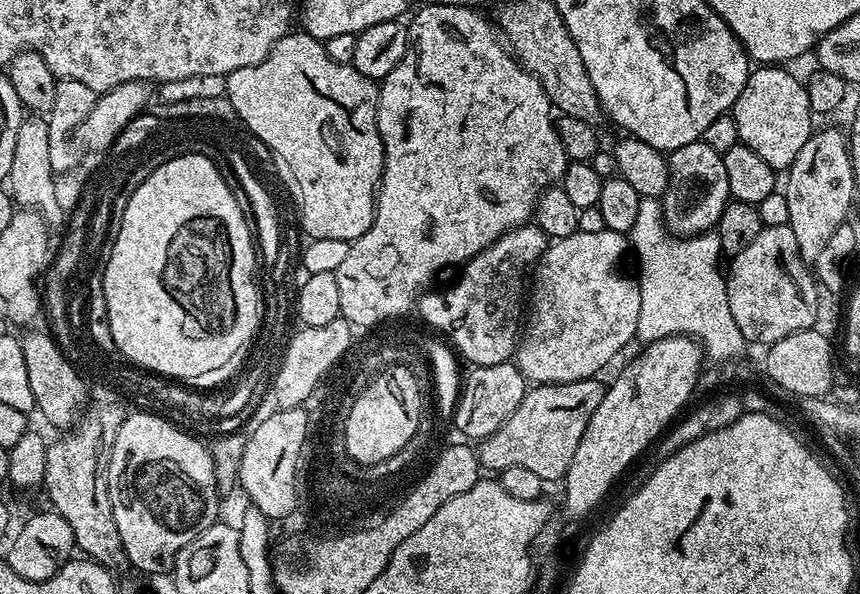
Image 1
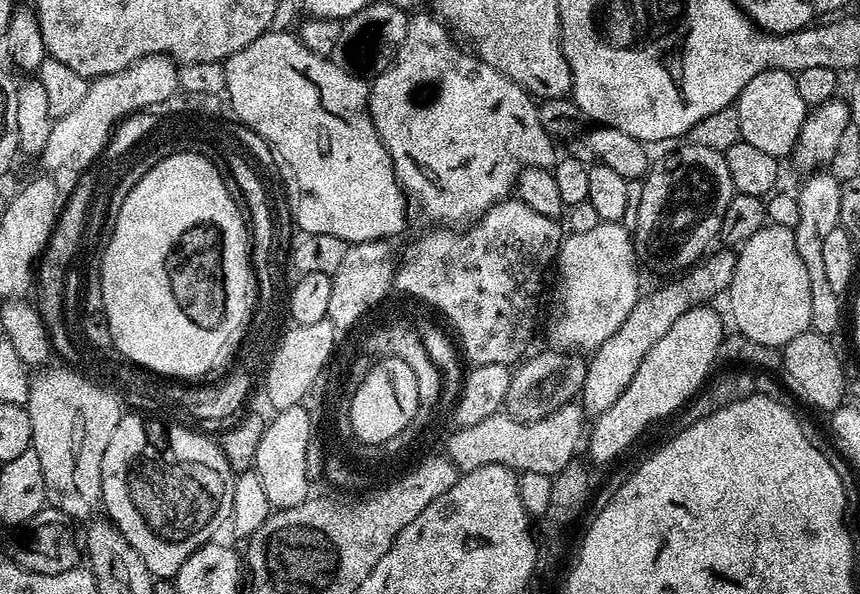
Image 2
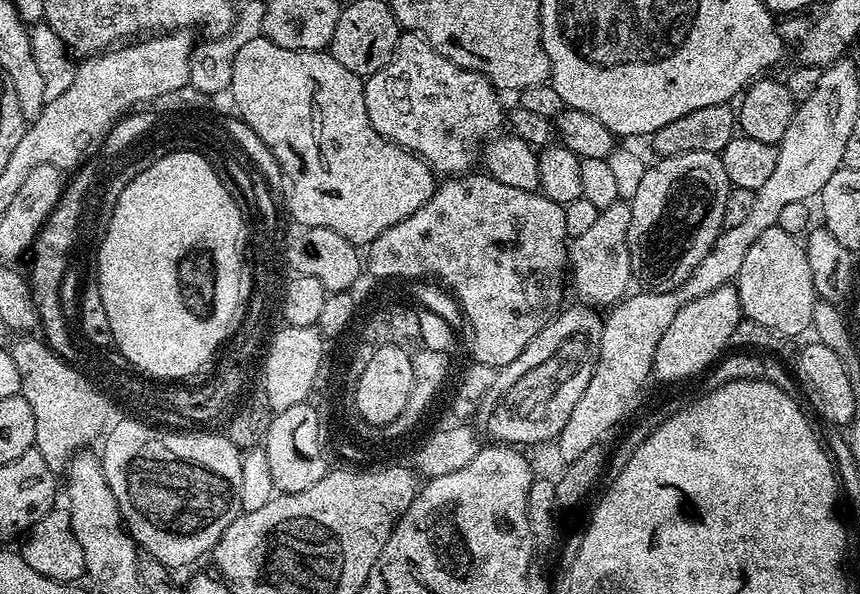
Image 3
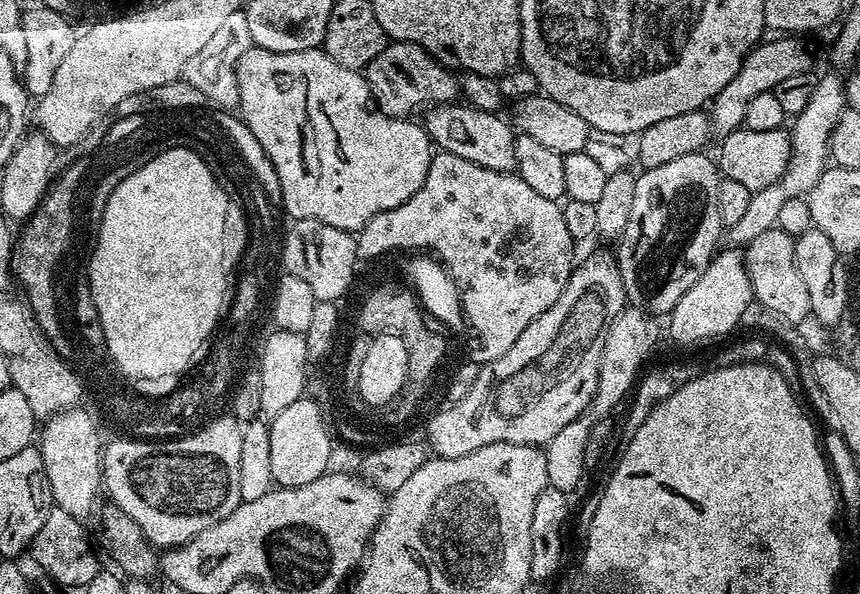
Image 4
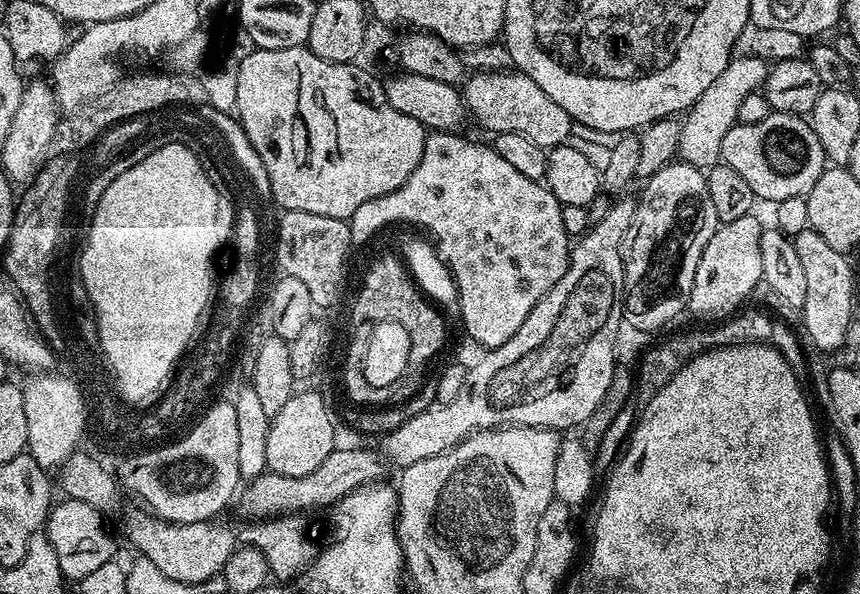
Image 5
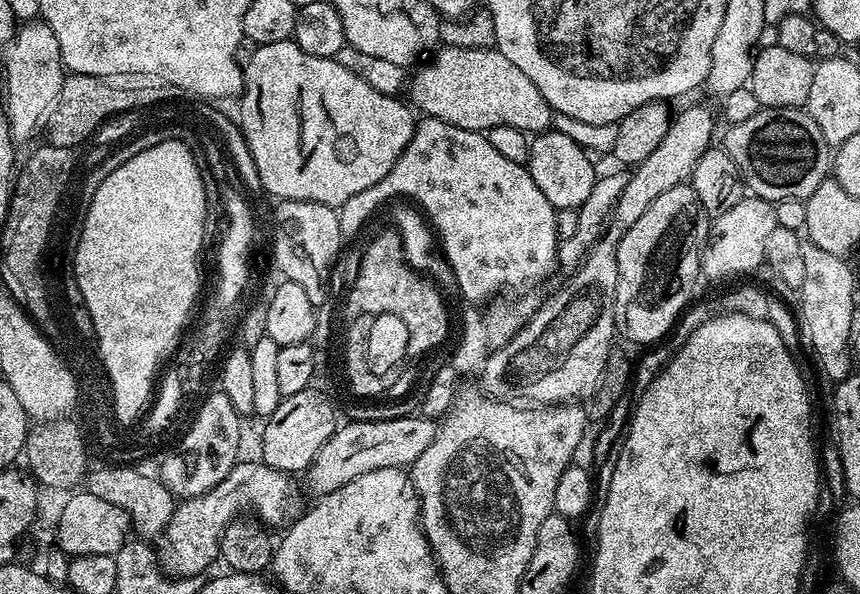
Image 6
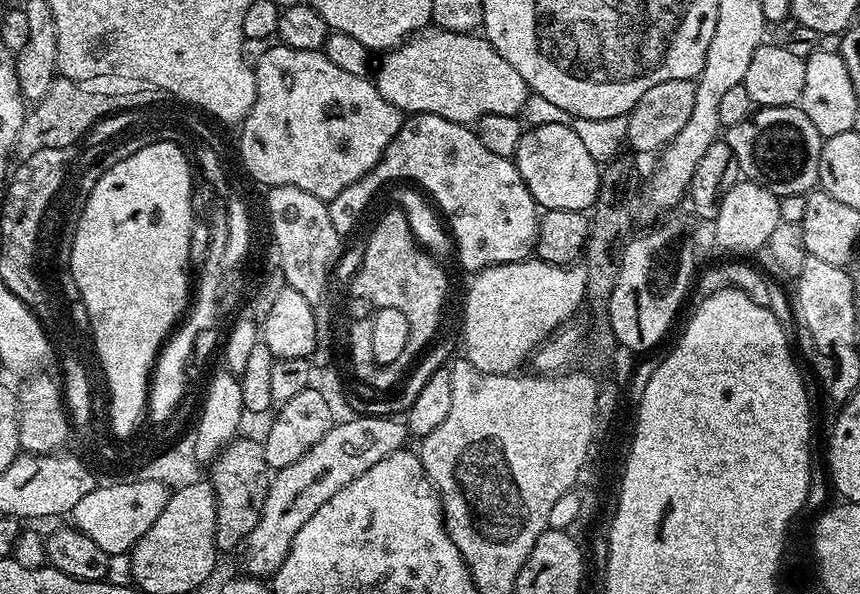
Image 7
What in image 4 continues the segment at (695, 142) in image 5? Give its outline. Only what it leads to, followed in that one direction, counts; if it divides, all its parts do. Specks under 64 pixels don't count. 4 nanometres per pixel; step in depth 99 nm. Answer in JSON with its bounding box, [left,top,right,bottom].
[710,35,812,137]

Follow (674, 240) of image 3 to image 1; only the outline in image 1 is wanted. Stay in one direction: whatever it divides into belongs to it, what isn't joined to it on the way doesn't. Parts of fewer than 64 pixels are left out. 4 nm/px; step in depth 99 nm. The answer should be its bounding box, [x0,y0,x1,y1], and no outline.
[662,139,730,237]

